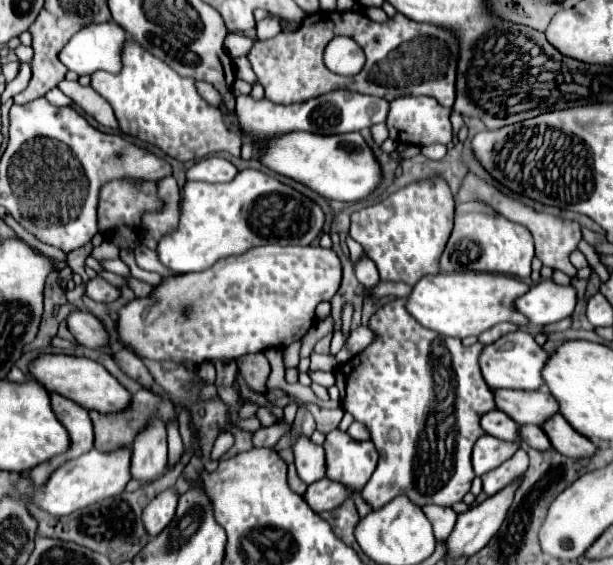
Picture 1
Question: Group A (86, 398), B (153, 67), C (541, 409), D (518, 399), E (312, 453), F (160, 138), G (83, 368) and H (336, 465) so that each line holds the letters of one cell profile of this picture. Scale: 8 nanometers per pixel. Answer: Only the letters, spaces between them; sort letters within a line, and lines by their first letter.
A G
B F
C D
E
H

